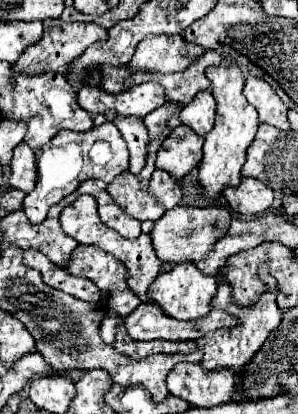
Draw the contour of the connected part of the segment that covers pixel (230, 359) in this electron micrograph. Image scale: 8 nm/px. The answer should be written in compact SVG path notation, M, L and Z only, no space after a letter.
M266 263L260 267L260 275L268 287L266 295L262 295L260 303L256 303L254 307L234 307L232 305L232 289L230 285L226 285L226 279L216 277L218 279L218 293L214 297L214 307L212 309L222 309L222 311L230 311L232 315L238 315L238 319L242 319L242 327L234 327L234 331L212 331L210 335L206 335L204 339L204 357L202 357L202 367L206 371L216 371L216 369L232 369L234 375L240 379L244 375L244 367L252 361L252 357L258 353L258 349L264 345L264 341L268 339L270 331L274 331L280 321L282 321L282 311L276 305L276 295L274 295L274 277L268 275L266 271Z

